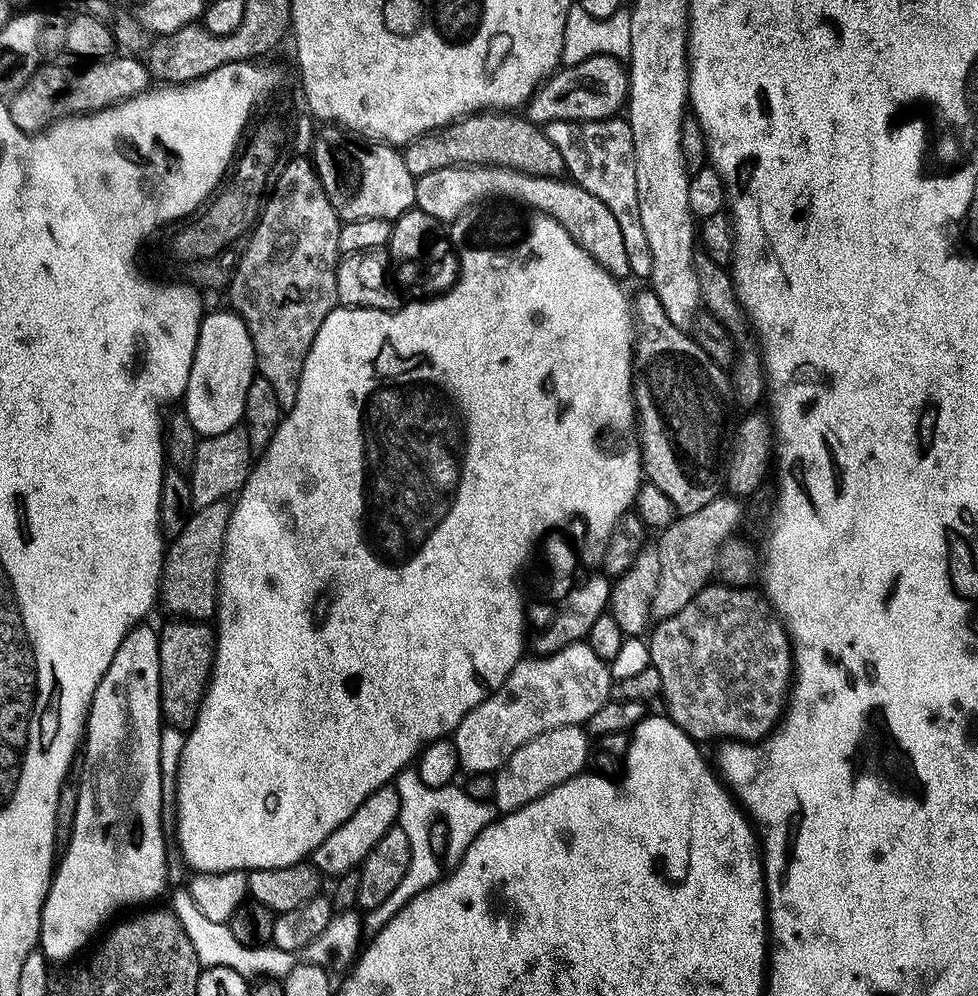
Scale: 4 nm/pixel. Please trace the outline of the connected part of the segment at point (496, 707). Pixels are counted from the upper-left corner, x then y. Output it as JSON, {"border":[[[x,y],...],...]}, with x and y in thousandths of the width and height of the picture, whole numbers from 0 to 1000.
{"border":[[[600,645],[584,647],[571,653],[565,659],[545,658],[544,663],[533,661],[521,673],[512,691],[507,691],[495,702],[472,725],[464,736],[466,760],[475,776],[506,776],[526,757],[530,749],[542,745],[542,741],[550,741],[550,737],[558,737],[567,731],[584,727],[600,728],[601,723],[624,702],[628,682],[623,675],[623,668],[604,652]]]}

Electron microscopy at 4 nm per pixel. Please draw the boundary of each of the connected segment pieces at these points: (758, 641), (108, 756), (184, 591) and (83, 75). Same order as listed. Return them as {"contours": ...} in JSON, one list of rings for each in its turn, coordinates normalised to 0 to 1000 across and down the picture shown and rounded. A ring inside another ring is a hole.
{"contours":[[[[739,584],[725,585],[693,616],[678,619],[662,640],[665,669],[677,681],[675,699],[683,710],[681,718],[713,745],[728,743],[731,739],[740,739],[736,741],[748,745],[776,745],[789,738],[807,706],[812,682],[810,645],[802,623],[785,605],[784,597],[771,591],[769,588],[748,590]]],[[[111,671],[107,672],[101,685],[98,686],[98,692],[94,698],[94,703],[90,706],[90,726],[84,744],[84,763],[86,759],[86,772],[84,772],[83,775],[80,775],[82,792],[79,797],[79,813],[76,816],[75,831],[72,833],[71,845],[67,850],[63,852],[63,858],[56,868],[53,877],[53,884],[49,888],[49,897],[45,903],[45,909],[43,910],[43,918],[41,919],[41,943],[39,945],[39,952],[40,955],[45,957],[45,961],[49,966],[70,963],[70,965],[73,965],[75,963],[73,960],[76,959],[77,956],[83,955],[82,957],[85,957],[87,953],[95,947],[96,941],[116,923],[113,920],[117,919],[122,912],[131,912],[134,908],[143,908],[139,910],[147,910],[152,906],[163,905],[160,903],[168,896],[168,887],[172,884],[174,870],[171,865],[168,831],[164,828],[164,809],[166,809],[164,795],[165,734],[164,675],[118,675],[118,673],[112,673]]],[[[233,502],[215,504],[215,508],[199,511],[193,518],[190,528],[178,539],[175,539],[168,555],[168,567],[164,573],[163,605],[180,620],[213,624],[221,616],[221,596],[225,588],[225,561],[229,555],[231,532],[237,519],[237,506]]],[[[116,54],[105,60],[92,60],[89,62],[74,62],[78,64],[70,65],[70,64],[45,64],[42,63],[40,67],[38,67],[37,71],[34,73],[32,77],[26,82],[24,86],[11,96],[7,97],[6,104],[8,104],[8,116],[6,116],[7,123],[13,124],[14,127],[18,127],[18,131],[22,131],[24,133],[40,133],[41,130],[49,128],[49,126],[56,122],[56,120],[62,119],[66,116],[76,116],[79,114],[85,114],[88,112],[98,112],[101,108],[110,108],[115,104],[120,104],[125,100],[132,100],[134,96],[140,96],[142,92],[150,92],[153,87],[153,73],[149,67],[148,61],[146,59],[138,60],[140,58],[135,54]],[[70,88],[70,100],[61,100],[61,95],[64,94]]]]}

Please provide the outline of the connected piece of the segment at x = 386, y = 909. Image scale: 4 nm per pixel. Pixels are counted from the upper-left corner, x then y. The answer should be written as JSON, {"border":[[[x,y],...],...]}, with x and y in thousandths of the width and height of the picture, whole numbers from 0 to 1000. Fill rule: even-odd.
{"border":[[[421,771],[410,774],[405,779],[403,789],[408,797],[407,829],[414,834],[415,841],[419,844],[419,866],[410,885],[407,886],[406,893],[395,902],[394,906],[391,906],[391,910],[377,913],[371,919],[371,929],[378,936],[390,933],[411,910],[419,906],[420,902],[425,901],[431,894],[438,893],[452,882],[448,855],[440,848],[440,829],[445,824],[453,823],[457,829],[458,840],[455,854],[458,859],[456,863],[459,866],[458,869],[463,871],[469,867],[485,841],[507,821],[506,810],[500,804],[485,803],[471,790],[464,787],[456,790],[438,790]]]}

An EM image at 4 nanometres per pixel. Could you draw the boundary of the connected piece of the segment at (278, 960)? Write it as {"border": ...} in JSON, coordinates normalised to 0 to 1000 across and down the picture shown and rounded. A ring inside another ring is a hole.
{"border":[[[184,890],[184,893],[177,898],[174,912],[175,915],[180,917],[182,926],[186,928],[186,934],[190,934],[190,942],[194,942],[194,950],[198,950],[198,958],[202,958],[206,969],[235,970],[235,974],[243,974],[243,978],[247,978],[251,982],[291,982],[305,967],[304,957],[297,954],[288,954],[277,950],[257,952],[247,946],[243,946],[243,942],[239,942],[239,938],[233,933],[232,928],[215,926],[215,922],[207,919],[207,914],[202,914],[202,910],[198,910],[198,902],[194,902],[191,891]]]}

